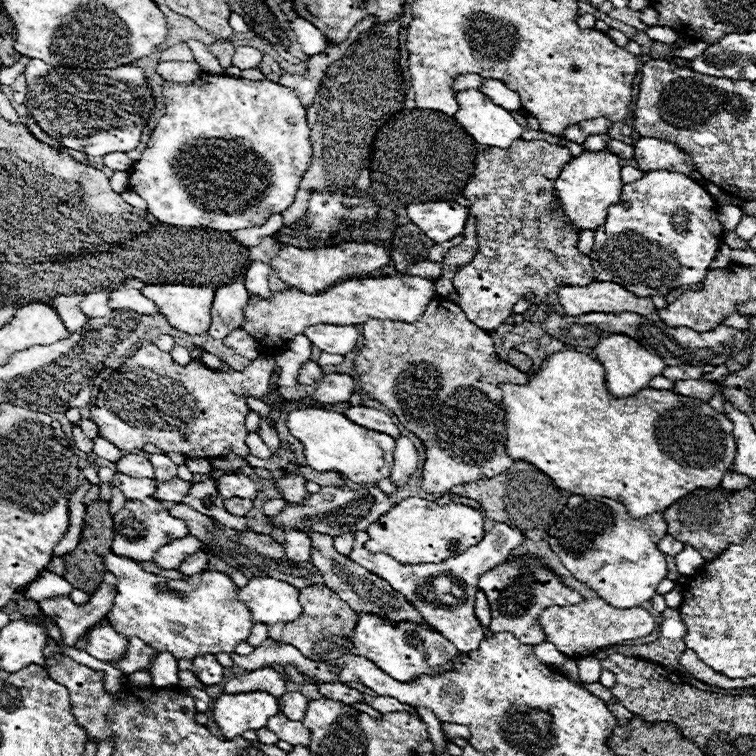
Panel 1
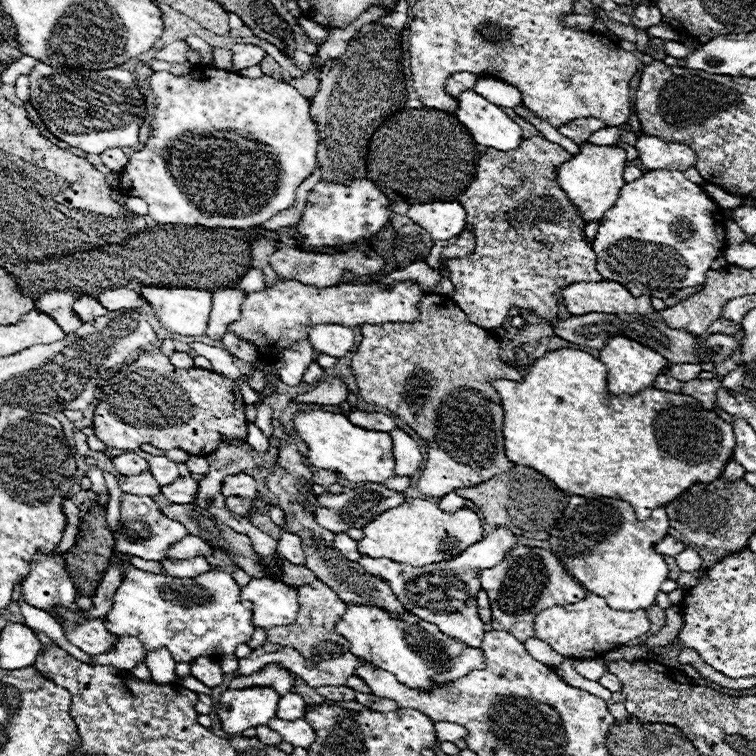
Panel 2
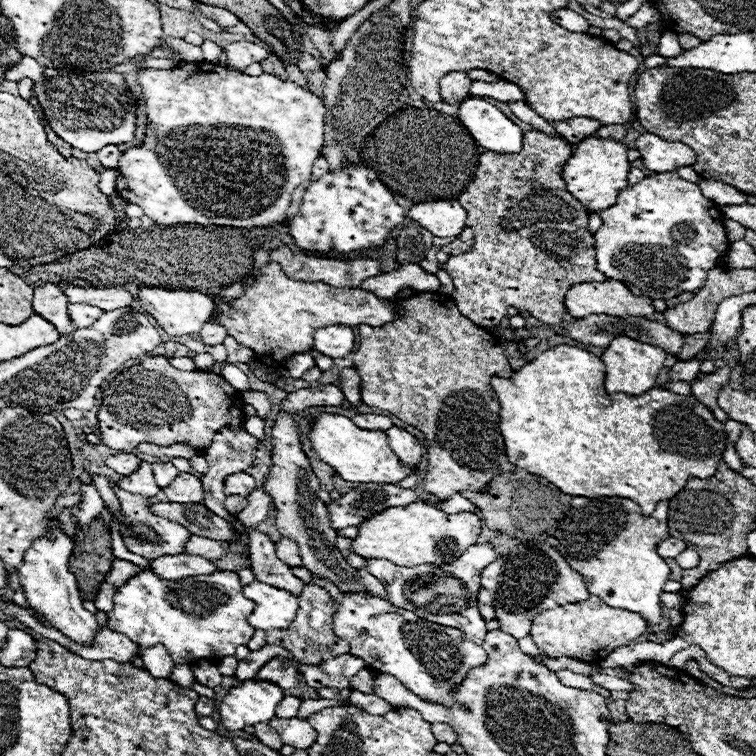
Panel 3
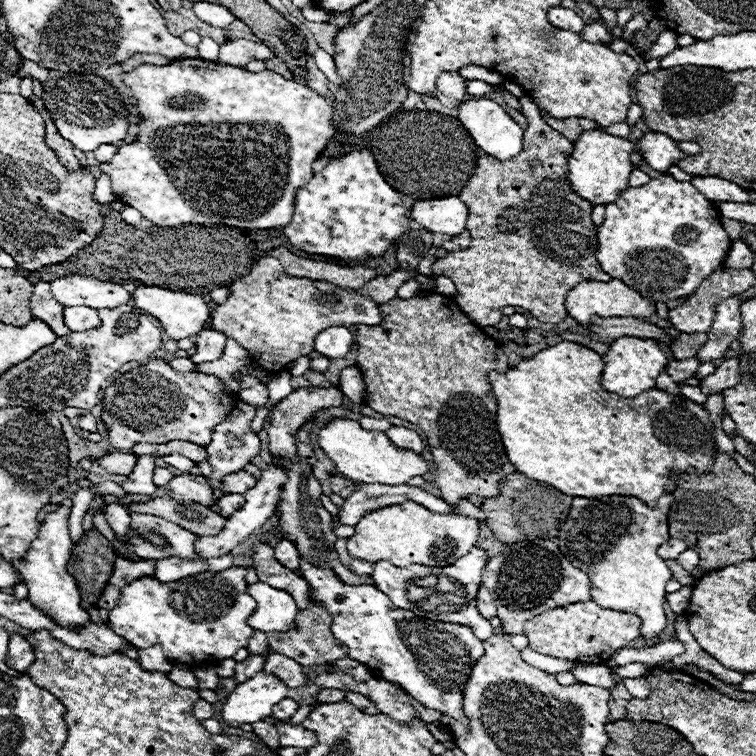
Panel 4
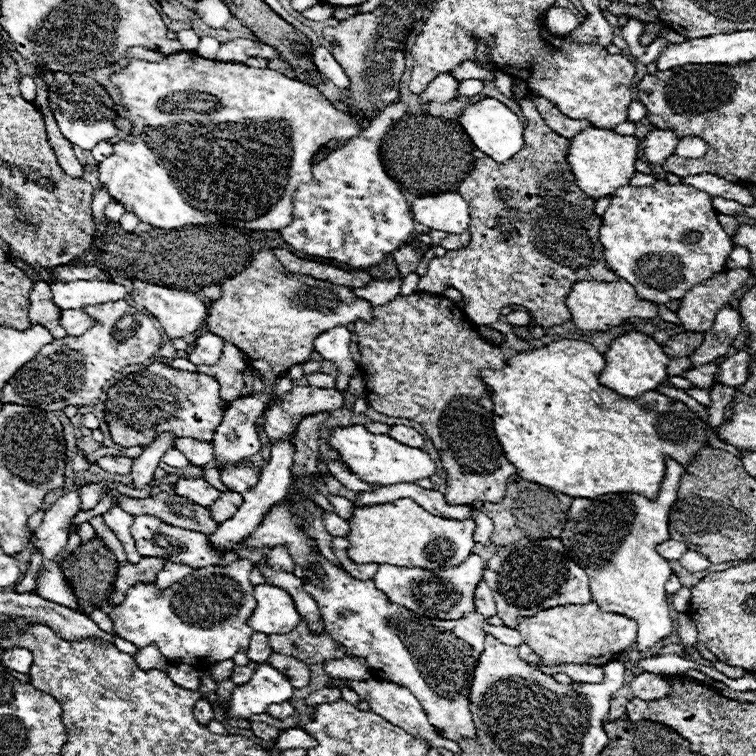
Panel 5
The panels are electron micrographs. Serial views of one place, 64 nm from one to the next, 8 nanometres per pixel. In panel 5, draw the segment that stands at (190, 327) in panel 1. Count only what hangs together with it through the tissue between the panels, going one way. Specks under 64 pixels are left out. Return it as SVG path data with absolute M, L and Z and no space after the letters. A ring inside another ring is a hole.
M132 280L132 300L136 304L140 304L142 308L146 308L154 318L158 318L160 326L164 328L164 332L168 334L168 338L184 338L192 332L196 332L206 316L208 316L208 310L204 306L204 302L192 294L192 292L184 292L184 290L174 290L174 288L168 288L168 286L160 286L160 284L152 284L152 282L144 282L144 280Z

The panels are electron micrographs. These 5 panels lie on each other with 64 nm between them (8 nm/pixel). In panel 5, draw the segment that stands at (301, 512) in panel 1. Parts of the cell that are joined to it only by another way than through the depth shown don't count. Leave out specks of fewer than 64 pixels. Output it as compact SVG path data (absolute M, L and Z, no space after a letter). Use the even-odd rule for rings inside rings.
M392 484L392 488L378 486L376 492L362 492L354 500L354 506L372 506L372 504L384 504L394 502L400 498L410 498L434 516L452 518L452 520L464 520L472 518L472 506L452 506L444 500L444 494L438 490L424 490L418 484Z

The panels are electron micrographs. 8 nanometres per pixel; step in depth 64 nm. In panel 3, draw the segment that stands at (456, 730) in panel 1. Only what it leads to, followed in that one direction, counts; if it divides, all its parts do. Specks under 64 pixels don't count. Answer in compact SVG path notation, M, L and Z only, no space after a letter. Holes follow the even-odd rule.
M436 722L436 724L430 724L430 728L432 728L432 734L436 736L438 742L446 742L446 744L454 744L456 742L456 732L448 724Z

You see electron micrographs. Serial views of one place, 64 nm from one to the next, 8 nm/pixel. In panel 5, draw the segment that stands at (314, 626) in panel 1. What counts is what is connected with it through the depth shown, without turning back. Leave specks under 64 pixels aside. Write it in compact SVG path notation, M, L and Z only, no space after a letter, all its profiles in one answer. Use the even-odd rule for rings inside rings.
M302 622L296 632L288 632L288 636L268 636L270 646L278 654L294 656L306 664L322 664L332 658L342 658L346 648L332 640L326 632L324 636L312 634L308 626Z

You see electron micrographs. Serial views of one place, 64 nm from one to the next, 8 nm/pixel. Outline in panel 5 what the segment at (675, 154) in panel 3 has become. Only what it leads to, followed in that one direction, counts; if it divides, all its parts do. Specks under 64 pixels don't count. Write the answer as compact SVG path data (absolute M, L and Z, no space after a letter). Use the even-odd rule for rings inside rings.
M652 130L640 144L646 160L650 164L662 164L670 154L674 154L674 148L678 144L678 136L672 130Z

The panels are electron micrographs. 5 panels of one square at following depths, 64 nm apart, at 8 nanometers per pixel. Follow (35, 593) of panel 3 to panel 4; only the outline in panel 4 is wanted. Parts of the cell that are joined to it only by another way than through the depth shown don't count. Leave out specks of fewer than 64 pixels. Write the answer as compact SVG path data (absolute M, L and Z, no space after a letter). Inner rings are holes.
M72 496L64 498L56 512L50 512L42 526L38 528L38 536L32 542L30 550L24 556L24 562L18 566L22 580L28 584L28 598L44 612L48 612L62 626L80 626L90 622L88 612L80 606L80 592L76 580L66 572L66 564L72 552L72 540L68 536L68 518L72 510Z

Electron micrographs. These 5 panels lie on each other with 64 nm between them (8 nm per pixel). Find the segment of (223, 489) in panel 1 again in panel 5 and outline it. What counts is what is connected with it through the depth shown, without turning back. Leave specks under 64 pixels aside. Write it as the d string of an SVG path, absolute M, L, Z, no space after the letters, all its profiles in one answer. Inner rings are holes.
M238 464L238 466L230 466L230 468L222 468L220 470L220 480L232 490L232 492L246 492L248 488L258 484L258 474L254 472L254 468Z

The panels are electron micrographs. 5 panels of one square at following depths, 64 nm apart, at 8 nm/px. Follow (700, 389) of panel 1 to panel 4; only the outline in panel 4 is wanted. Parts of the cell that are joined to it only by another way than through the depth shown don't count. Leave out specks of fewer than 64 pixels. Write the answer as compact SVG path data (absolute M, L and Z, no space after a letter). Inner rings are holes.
M738 356L724 360L724 362L714 370L714 374L706 376L706 380L700 384L702 392L706 392L706 394L710 396L710 394L714 394L714 392L720 392L720 390L726 390L726 388L736 386L736 384L740 382L738 362L740 362Z

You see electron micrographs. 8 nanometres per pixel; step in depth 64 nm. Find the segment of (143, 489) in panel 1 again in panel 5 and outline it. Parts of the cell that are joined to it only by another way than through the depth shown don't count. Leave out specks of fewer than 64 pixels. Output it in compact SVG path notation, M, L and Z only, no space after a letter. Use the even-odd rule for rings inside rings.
M162 432L154 438L154 442L144 446L144 452L138 458L134 458L134 462L132 462L130 476L134 480L132 482L134 488L144 488L152 482L154 470L158 468L166 450L170 450L174 446L174 440L176 440L176 436L172 432Z

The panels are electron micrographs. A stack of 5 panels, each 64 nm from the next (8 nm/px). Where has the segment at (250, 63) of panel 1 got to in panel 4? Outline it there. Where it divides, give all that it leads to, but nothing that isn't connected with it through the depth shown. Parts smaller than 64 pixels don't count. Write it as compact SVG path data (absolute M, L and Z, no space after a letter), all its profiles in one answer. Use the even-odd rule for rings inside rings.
M232 40L226 44L220 44L220 64L236 64L236 66L246 66L250 60L270 60L274 58L274 52L258 42L252 40Z

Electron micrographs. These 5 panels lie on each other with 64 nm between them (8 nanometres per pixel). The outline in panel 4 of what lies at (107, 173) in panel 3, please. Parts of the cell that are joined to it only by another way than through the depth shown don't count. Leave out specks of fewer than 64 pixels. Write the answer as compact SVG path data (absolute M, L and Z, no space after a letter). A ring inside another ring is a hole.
M100 176L100 178L98 178L96 190L94 190L94 200L96 200L98 204L108 204L108 202L116 200L116 196L112 194L112 186L110 186L108 176Z

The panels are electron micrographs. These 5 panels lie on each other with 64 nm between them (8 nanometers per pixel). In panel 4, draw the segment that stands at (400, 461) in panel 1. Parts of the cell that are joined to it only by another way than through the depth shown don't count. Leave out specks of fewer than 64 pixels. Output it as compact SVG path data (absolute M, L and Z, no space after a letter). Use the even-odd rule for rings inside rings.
M392 426L390 430L386 430L386 436L400 448L408 448L408 450L414 450L414 452L422 452L424 450L424 442L422 438L410 430L410 428L404 428L404 426Z

